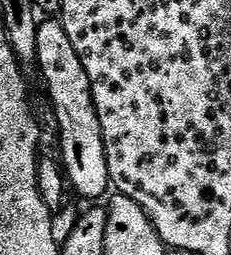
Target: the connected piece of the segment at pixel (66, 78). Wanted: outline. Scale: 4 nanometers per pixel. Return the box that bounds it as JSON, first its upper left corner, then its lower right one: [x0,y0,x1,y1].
[36,18,110,202]

